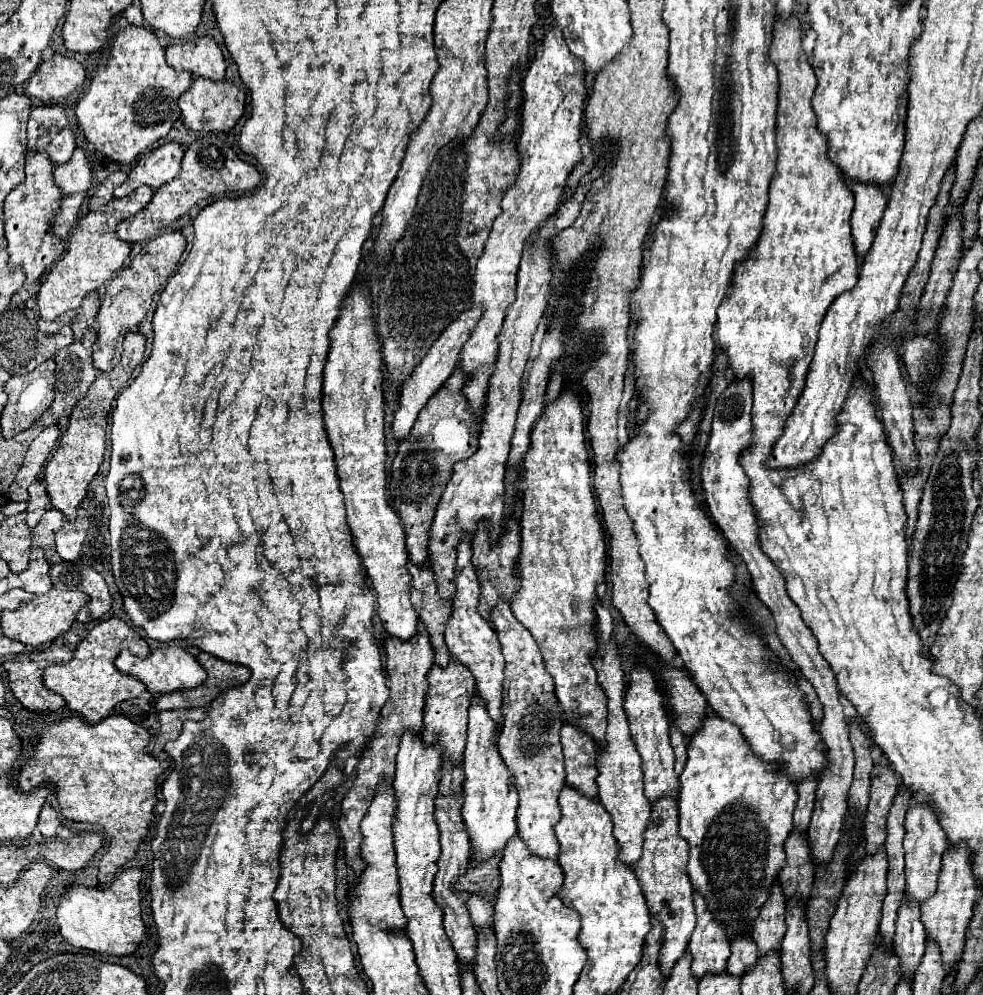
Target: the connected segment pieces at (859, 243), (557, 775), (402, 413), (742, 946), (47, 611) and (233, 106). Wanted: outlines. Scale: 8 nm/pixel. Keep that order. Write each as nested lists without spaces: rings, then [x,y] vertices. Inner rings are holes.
[[[851,184],[853,196],[855,196],[855,210],[851,216],[851,230],[855,240],[855,252],[859,262],[865,258],[865,254],[871,248],[871,242],[877,234],[879,222],[883,218],[885,210],[885,194],[883,188],[875,184]]]
[[[499,602],[493,608],[491,620],[505,656],[505,722],[497,740],[497,748],[505,766],[515,778],[513,782],[519,794],[517,832],[531,854],[539,858],[559,860],[559,842],[555,838],[553,826],[561,818],[557,800],[561,790],[565,788],[565,766],[559,742],[563,712],[559,700],[553,694],[553,678],[551,674],[547,674],[541,652],[531,632],[525,630],[521,622],[511,614],[507,602]]]
[[[469,308],[459,318],[455,318],[455,322],[451,322],[447,326],[447,330],[443,330],[443,334],[433,342],[433,346],[429,348],[429,352],[425,354],[425,358],[413,368],[409,380],[401,386],[401,392],[399,392],[399,408],[397,408],[395,416],[393,416],[393,438],[395,438],[397,444],[403,438],[407,438],[407,432],[411,432],[411,426],[415,424],[415,418],[419,416],[421,408],[445,384],[445,380],[453,374],[453,370],[455,370],[457,362],[459,362],[461,346],[467,342],[469,334],[475,328],[475,324],[479,322],[481,314],[483,314],[481,308]]]
[[[735,938],[731,942],[731,958],[727,962],[727,974],[741,978],[757,962],[757,946],[751,938]]]
[[[49,590],[43,596],[33,598],[31,602],[25,602],[23,606],[19,606],[17,610],[5,610],[1,614],[1,630],[5,636],[23,642],[27,646],[41,646],[41,644],[49,644],[53,642],[59,634],[67,632],[77,616],[77,610],[89,600],[87,594],[83,592],[61,592],[61,590]]]
[[[193,78],[189,90],[179,96],[181,116],[187,128],[203,132],[225,132],[237,124],[245,112],[245,92],[227,80],[211,82],[209,78]]]

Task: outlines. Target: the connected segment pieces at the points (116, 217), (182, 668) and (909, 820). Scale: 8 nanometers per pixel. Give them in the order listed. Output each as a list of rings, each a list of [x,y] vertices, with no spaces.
[[[139,186],[129,196],[121,198],[121,200],[111,200],[99,216],[89,212],[87,216],[83,216],[79,220],[79,224],[73,228],[73,232],[67,238],[67,250],[65,250],[63,258],[57,260],[57,264],[45,276],[45,282],[41,284],[41,288],[37,292],[37,306],[39,306],[39,314],[43,320],[55,320],[63,312],[79,308],[79,304],[87,292],[99,290],[105,282],[109,282],[125,266],[131,246],[117,238],[115,226],[121,220],[143,210],[151,198],[153,198],[153,188]]]
[[[179,640],[169,642],[169,644],[161,646],[161,648],[155,648],[147,658],[135,658],[129,650],[123,650],[117,656],[115,666],[117,666],[117,670],[139,678],[147,686],[147,690],[151,694],[163,694],[163,692],[175,692],[175,690],[195,688],[195,686],[199,686],[207,678],[205,668],[195,660],[195,656],[191,656],[187,652],[187,648],[183,646],[183,642],[179,642]]]
[[[911,806],[907,810],[903,848],[905,848],[905,880],[907,880],[905,898],[913,904],[923,904],[927,898],[935,894],[937,876],[941,870],[941,858],[943,852],[949,848],[947,836],[941,830],[935,812],[929,806]]]

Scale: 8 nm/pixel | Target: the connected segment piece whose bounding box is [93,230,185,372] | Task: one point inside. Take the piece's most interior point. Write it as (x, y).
(128, 297)

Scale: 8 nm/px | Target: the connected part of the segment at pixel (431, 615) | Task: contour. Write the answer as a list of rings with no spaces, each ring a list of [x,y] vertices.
[[[409,562],[409,572],[413,576],[413,590],[411,590],[411,602],[413,608],[419,616],[419,620],[423,622],[425,630],[431,636],[431,646],[435,652],[435,664],[439,664],[441,668],[447,666],[447,662],[451,660],[449,650],[445,646],[443,634],[445,634],[445,626],[449,622],[449,614],[451,614],[451,604],[445,604],[439,594],[437,594],[437,586],[435,586],[435,578],[433,578],[433,570],[431,566],[413,566]]]

